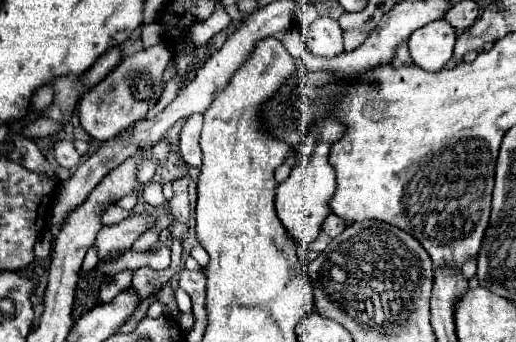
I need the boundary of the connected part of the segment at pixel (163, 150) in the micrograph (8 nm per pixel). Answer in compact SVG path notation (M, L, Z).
M162 138L158 144L154 144L154 146L148 150L148 154L150 154L152 158L156 158L158 164L166 162L168 156L170 156L170 152L172 152L172 146L170 146L170 142L168 142L166 138Z

